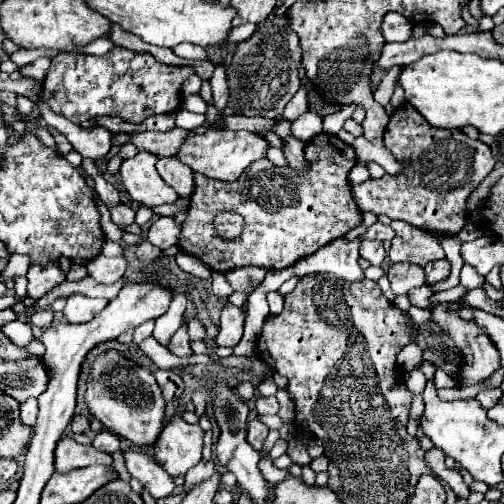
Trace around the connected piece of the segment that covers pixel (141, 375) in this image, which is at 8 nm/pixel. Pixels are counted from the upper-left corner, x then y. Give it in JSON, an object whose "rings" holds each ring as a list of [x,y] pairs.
{"rings":[[[115,350],[101,354],[93,362],[85,402],[93,418],[105,424],[107,430],[131,440],[135,446],[153,446],[165,424],[165,402],[153,374]]]}

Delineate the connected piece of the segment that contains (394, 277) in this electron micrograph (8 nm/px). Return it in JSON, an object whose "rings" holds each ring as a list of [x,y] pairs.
{"rings":[[[391,264],[387,278],[391,282],[391,288],[395,294],[407,294],[413,288],[419,288],[425,284],[425,272],[423,268],[415,264]]]}

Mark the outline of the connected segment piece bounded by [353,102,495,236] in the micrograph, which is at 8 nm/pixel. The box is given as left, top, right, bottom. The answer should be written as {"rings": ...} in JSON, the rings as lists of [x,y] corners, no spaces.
{"rings":[[[407,102],[391,114],[383,138],[387,150],[391,150],[401,164],[407,160],[409,166],[403,166],[397,176],[383,176],[353,186],[353,198],[361,214],[387,214],[391,220],[405,220],[415,228],[439,236],[459,234],[467,222],[467,198],[495,166],[489,146],[481,140],[471,140],[461,130],[447,132],[433,128]]]}

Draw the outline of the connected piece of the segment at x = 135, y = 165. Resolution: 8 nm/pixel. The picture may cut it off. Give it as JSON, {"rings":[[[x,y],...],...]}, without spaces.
{"rings":[[[139,152],[135,158],[121,164],[121,178],[129,196],[149,208],[173,204],[179,198],[179,194],[175,194],[175,190],[161,180],[155,164],[157,156],[149,152]]]}

